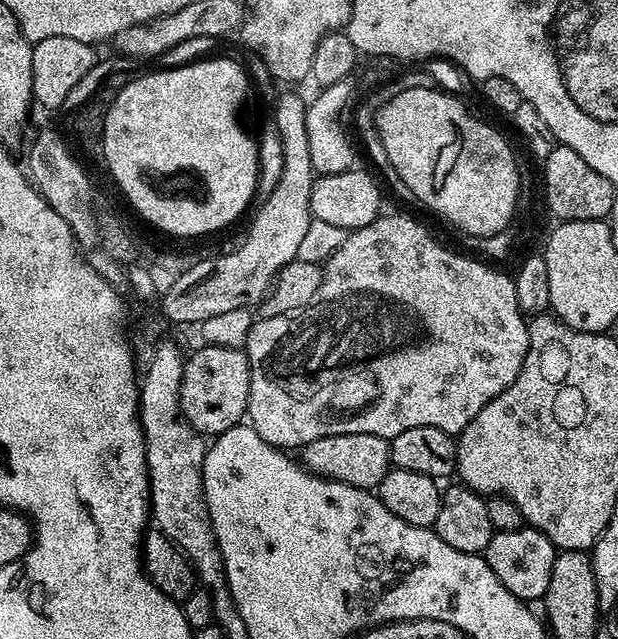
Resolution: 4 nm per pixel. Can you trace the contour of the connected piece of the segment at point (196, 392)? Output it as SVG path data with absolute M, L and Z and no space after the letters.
M208 344L200 345L200 347L200 350L195 350L192 354L188 353L183 363L179 407L185 421L197 433L204 436L218 436L244 421L249 400L249 380L251 379L249 360L246 353L237 347L219 347Z

